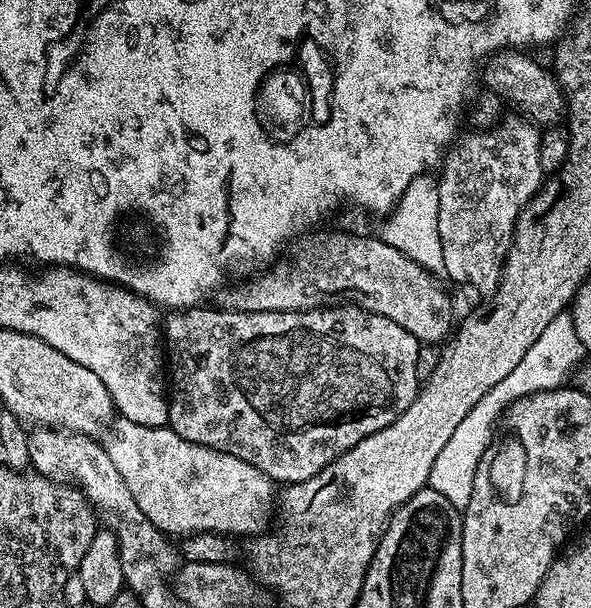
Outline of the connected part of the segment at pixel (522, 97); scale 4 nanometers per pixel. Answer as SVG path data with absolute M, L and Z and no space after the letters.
M499 50L487 58L486 64L480 73L481 84L489 91L497 94L498 96L509 99L522 110L520 110L530 121L542 127L548 127L557 124L565 114L566 102L564 99L563 89L557 83L555 76L545 69L534 60L528 57L529 54L521 50Z

